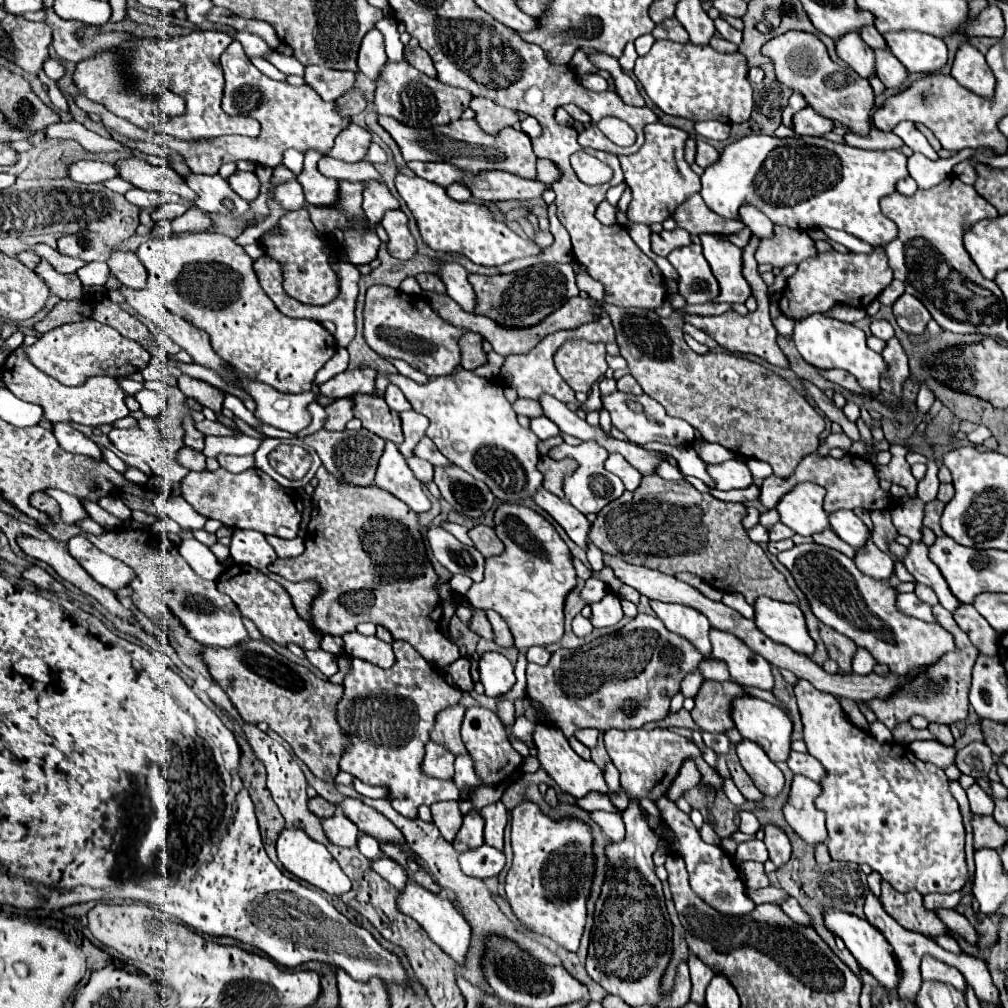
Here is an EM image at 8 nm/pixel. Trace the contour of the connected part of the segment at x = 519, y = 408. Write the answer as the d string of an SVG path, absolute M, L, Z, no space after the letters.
M517 398L515 404L513 404L513 410L521 416L527 416L527 418L537 418L537 416L543 416L541 412L541 404L537 400L523 400L523 398Z

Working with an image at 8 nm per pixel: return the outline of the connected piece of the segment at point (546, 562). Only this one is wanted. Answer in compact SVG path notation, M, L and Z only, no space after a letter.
M499 504L493 522L493 530L503 540L505 552L487 560L485 578L467 590L467 600L475 608L499 612L519 650L559 642L563 636L563 602L575 586L575 570L567 544L551 522L521 504Z

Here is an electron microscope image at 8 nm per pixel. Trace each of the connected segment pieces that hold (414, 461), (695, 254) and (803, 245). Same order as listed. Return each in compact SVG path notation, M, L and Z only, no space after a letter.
M413 456L413 458L407 460L407 464L409 464L409 468L413 470L413 474L417 476L417 480L421 480L423 484L433 482L433 466L431 466L429 462L425 462L425 460Z
M701 244L677 248L667 260L679 274L679 294L687 304L707 304L719 296L719 284L701 252Z
M775 226L775 238L761 240L755 258L759 264L771 264L773 268L785 268L799 264L805 258L817 256L815 242L805 230L791 230L787 226Z

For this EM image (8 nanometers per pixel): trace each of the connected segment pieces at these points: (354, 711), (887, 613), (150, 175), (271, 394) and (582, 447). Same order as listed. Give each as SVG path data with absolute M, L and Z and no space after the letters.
M395 640L393 650L395 664L389 670L353 658L353 670L343 680L345 692L337 706L339 724L351 736L353 746L345 750L339 764L341 770L365 784L387 786L393 808L407 818L417 818L417 808L421 804L431 806L441 800L459 800L459 790L451 780L429 778L421 772L423 748L429 742L435 716L459 702L459 688L447 684L441 670L421 658L411 644Z
M799 544L781 552L779 562L789 568L797 586L811 602L813 614L827 626L835 628L843 636L851 638L857 646L863 646L879 664L887 664L893 674L903 676L921 664L933 664L949 650L957 648L953 634L939 624L927 624L917 618L909 618L895 608L893 584L877 582L857 570L851 558L819 544Z
M127 158L127 160L117 162L117 170L121 178L129 180L141 190L173 192L173 194L179 194L189 204L197 200L197 196L193 196L193 190L185 184L185 178L179 176L169 166L151 166L139 158Z
M239 374L239 380L249 392L249 396L257 402L255 418L261 424L287 430L291 434L299 434L303 428L311 424L311 416L307 412L307 404L315 400L313 392L303 392L303 394L283 394L277 392L275 388L261 384L261 382L251 382L243 374Z
M581 442L579 446L569 446L569 444L561 444L551 448L549 452L551 458L561 460L561 458L573 458L577 462L577 470L565 480L563 484L563 492L567 496L567 500L583 514L597 514L605 504L609 504L611 500L619 498L625 490L623 482L619 480L619 476L611 474L605 470L603 462L607 460L607 450L601 448L597 442Z

